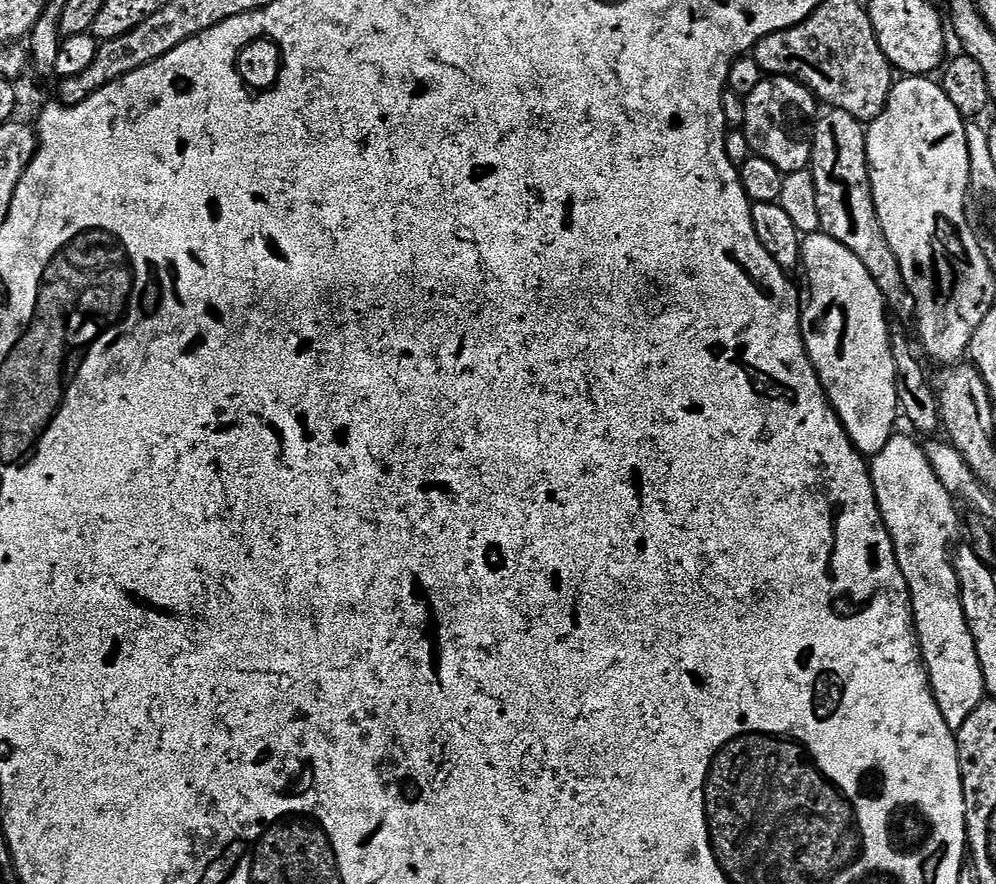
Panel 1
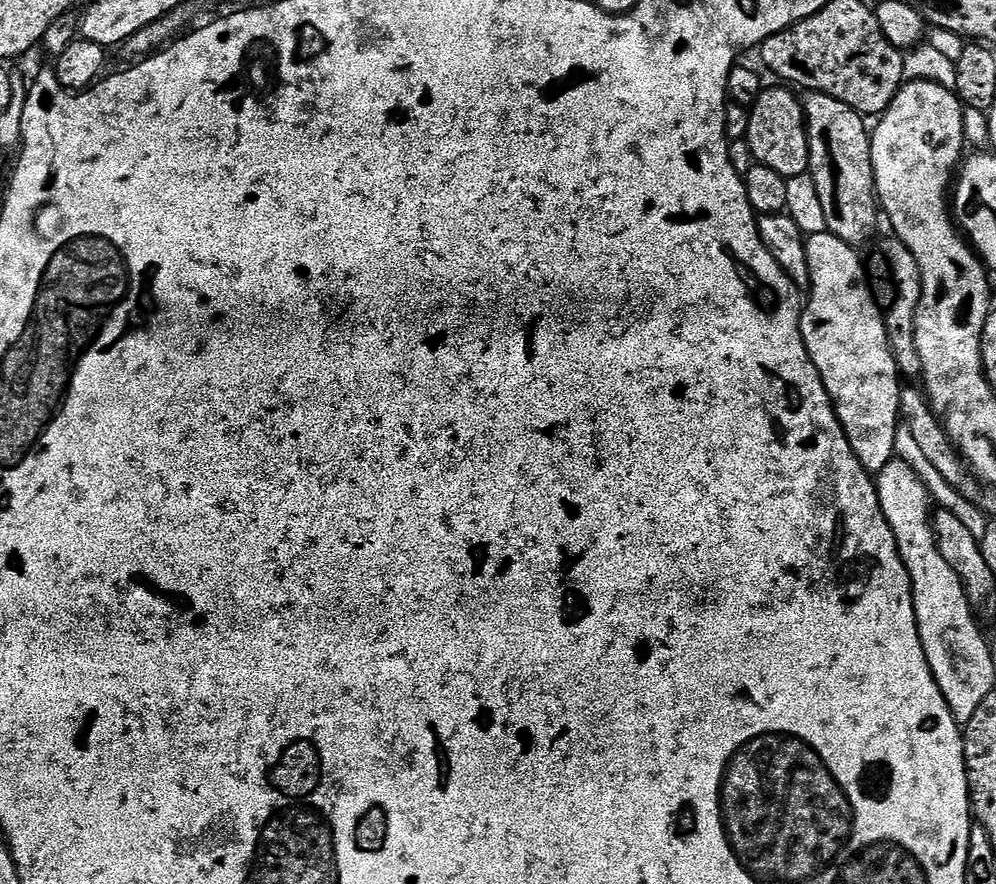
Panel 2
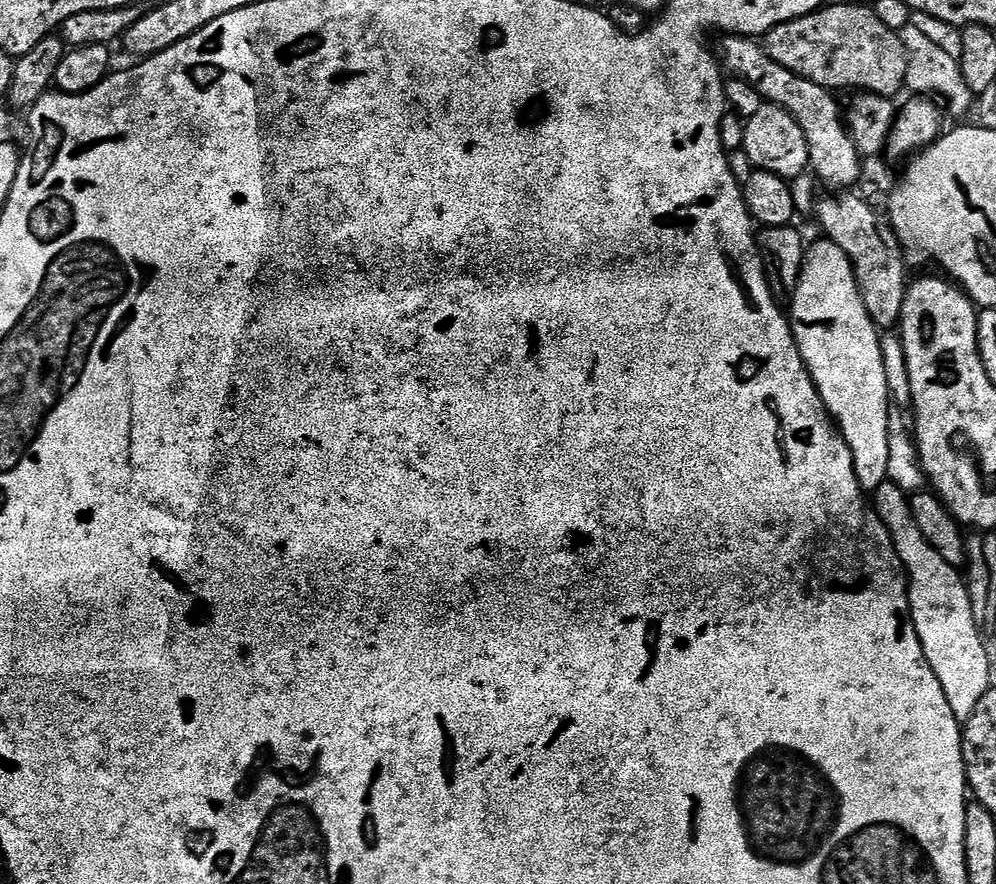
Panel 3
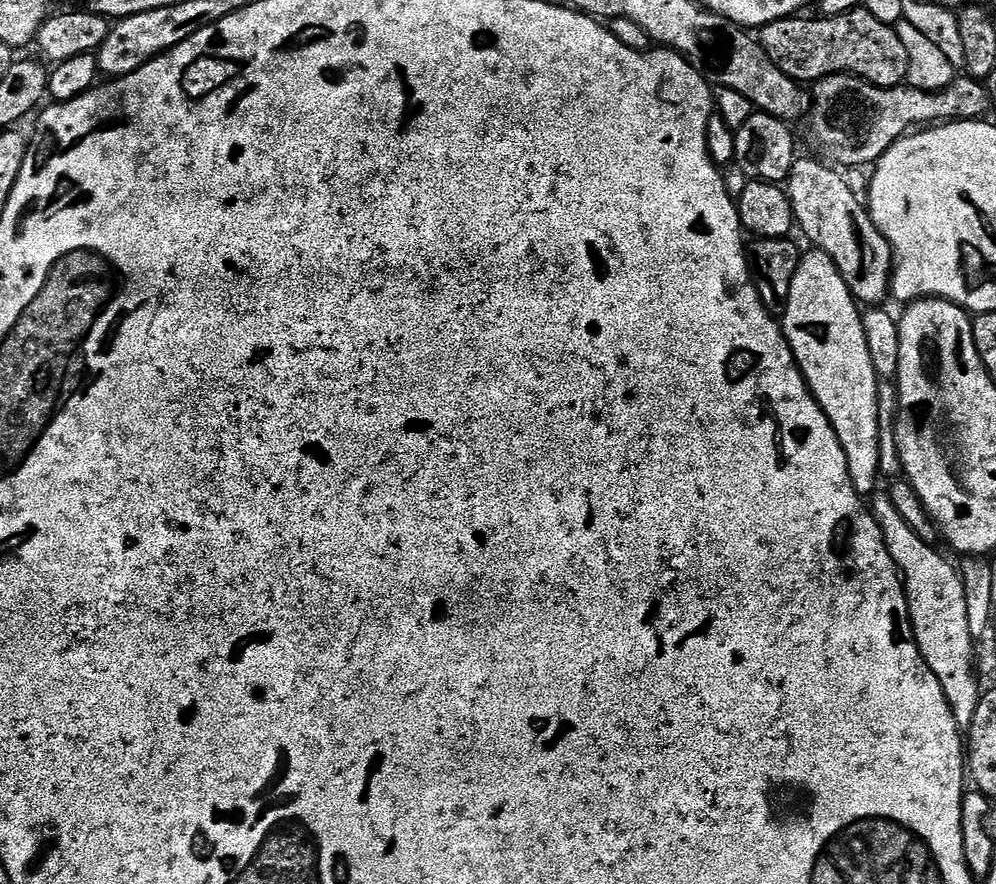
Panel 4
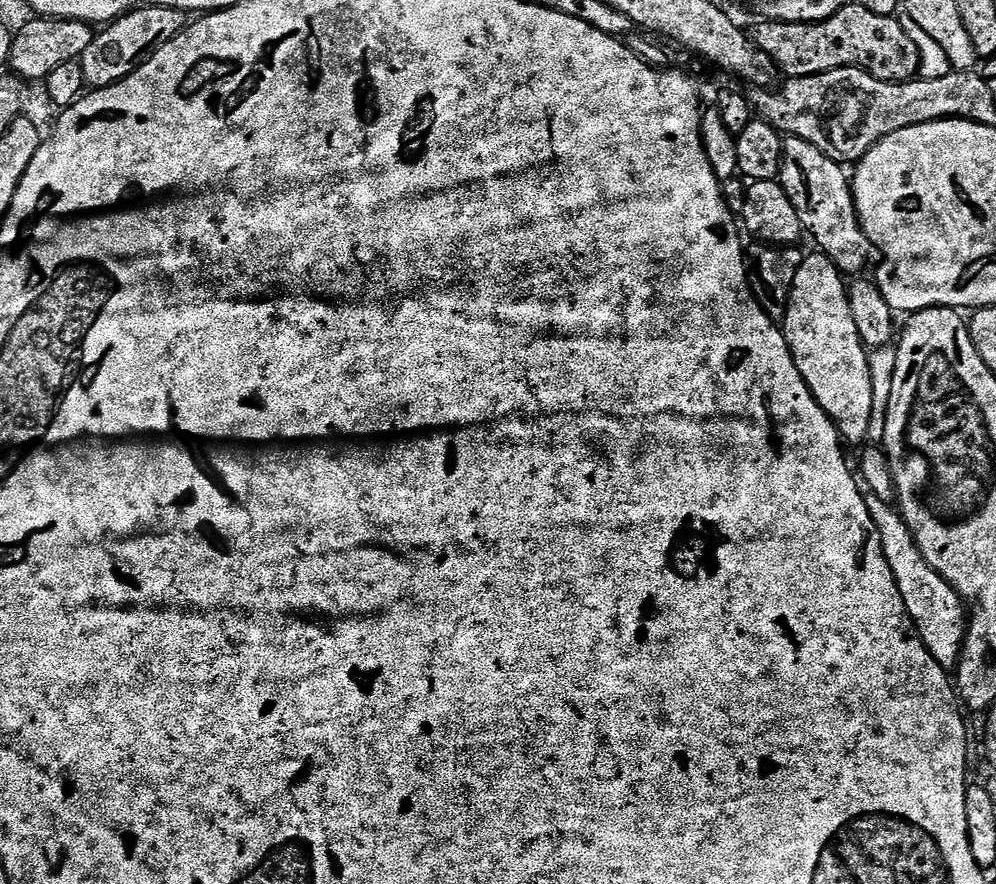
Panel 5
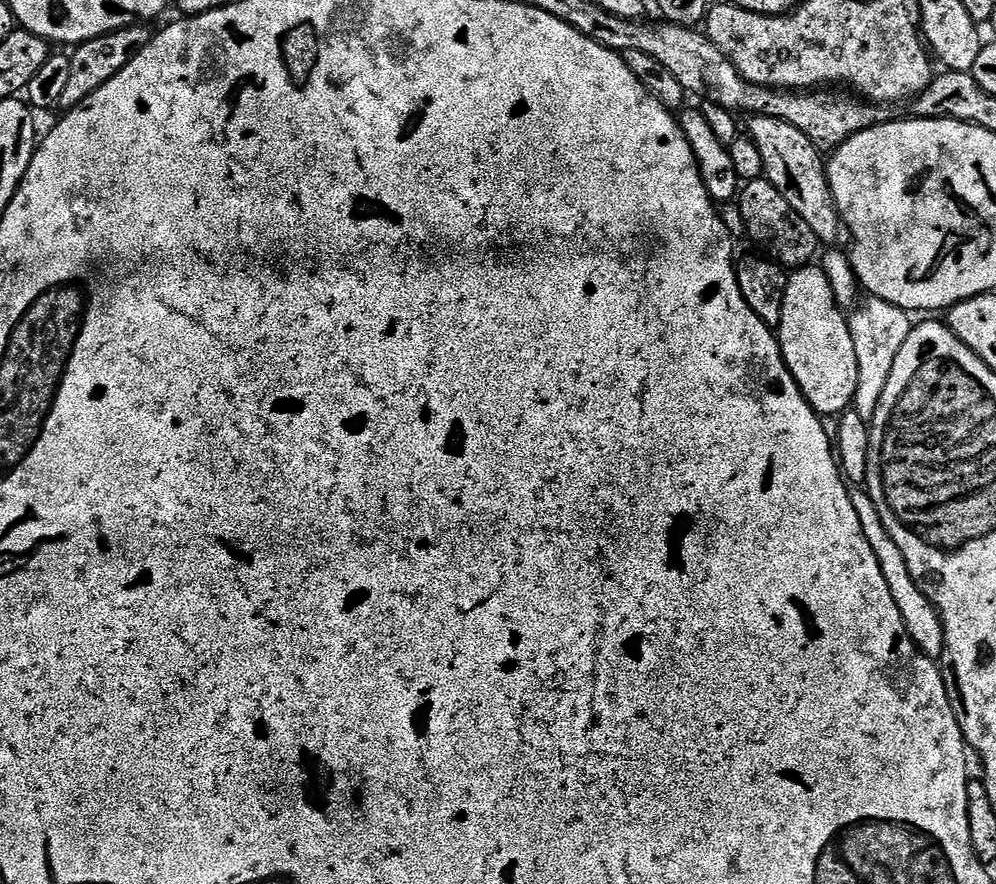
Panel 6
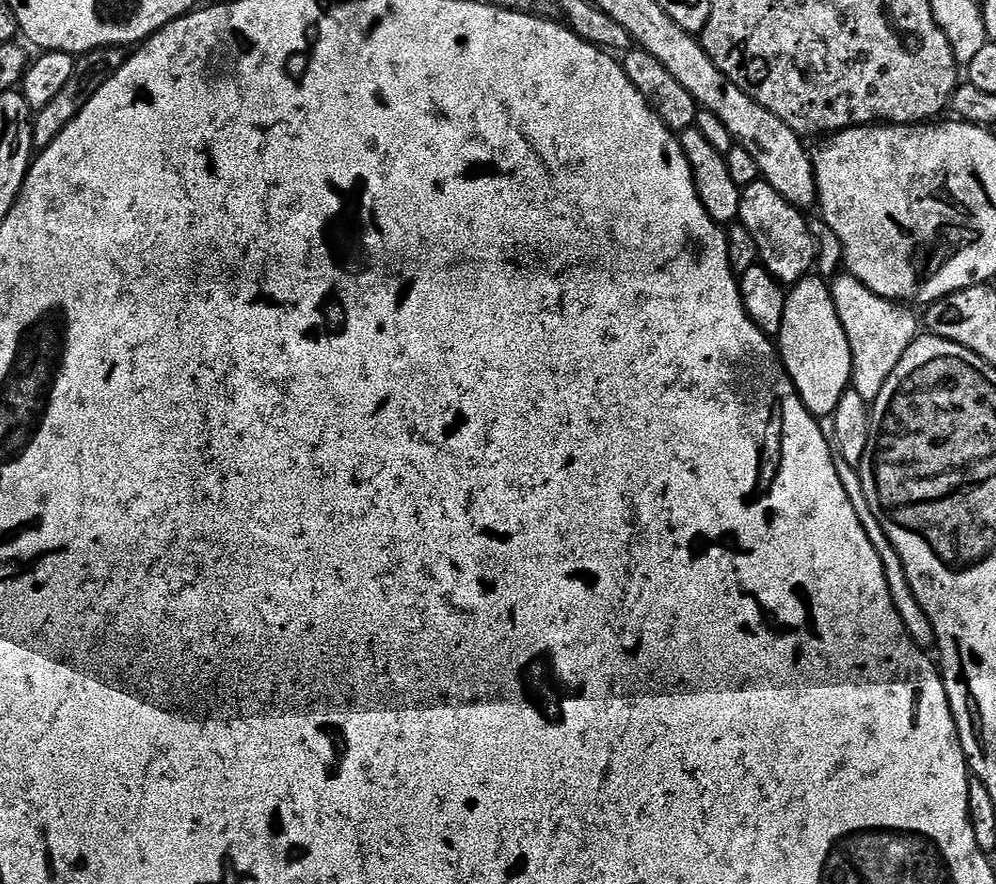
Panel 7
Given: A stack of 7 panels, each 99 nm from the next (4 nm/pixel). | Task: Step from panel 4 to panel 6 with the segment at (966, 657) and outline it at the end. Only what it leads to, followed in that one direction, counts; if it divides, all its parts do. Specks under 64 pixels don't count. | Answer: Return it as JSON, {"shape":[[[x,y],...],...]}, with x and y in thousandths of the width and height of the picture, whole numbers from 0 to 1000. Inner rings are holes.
{"shape":[[[856,555],[855,567],[857,568],[857,577],[861,577],[861,586],[865,590],[865,600],[869,604],[869,609],[886,640],[886,649],[894,663],[894,672],[898,672],[898,681],[906,695],[908,707],[914,717],[914,722],[929,742],[937,744],[947,743],[948,709],[944,702],[944,693],[940,691],[940,687],[930,676],[930,672],[926,672],[926,667],[918,658],[914,645],[906,631],[906,622],[902,622],[898,609],[894,609],[894,604],[886,595],[886,586],[882,581],[878,568],[872,563],[870,555]]]}

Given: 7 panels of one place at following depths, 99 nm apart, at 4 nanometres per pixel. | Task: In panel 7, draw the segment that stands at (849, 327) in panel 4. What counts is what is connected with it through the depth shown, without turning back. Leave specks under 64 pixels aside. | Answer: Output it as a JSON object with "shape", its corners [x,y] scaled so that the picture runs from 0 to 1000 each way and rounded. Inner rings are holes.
{"shape":[[[812,310],[794,322],[781,381],[781,397],[799,443],[811,465],[820,473],[834,472],[847,443],[852,442],[855,429],[853,387],[842,363],[835,327],[830,316]]]}

